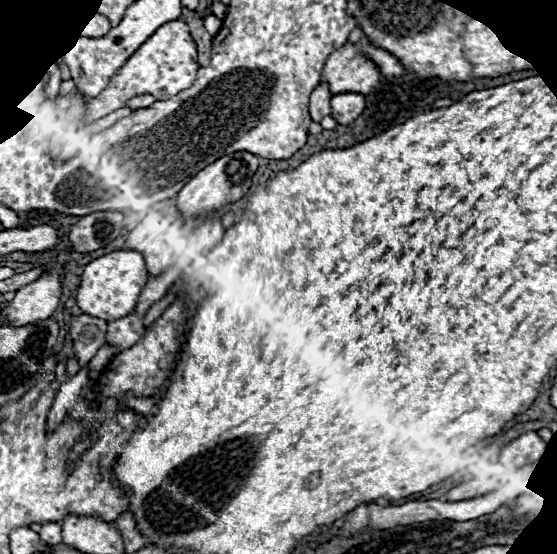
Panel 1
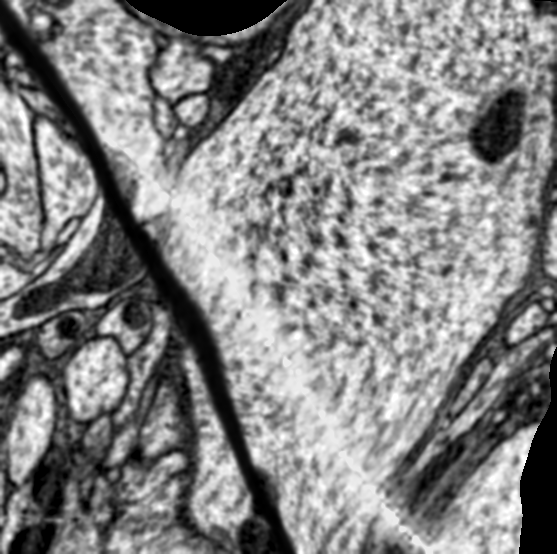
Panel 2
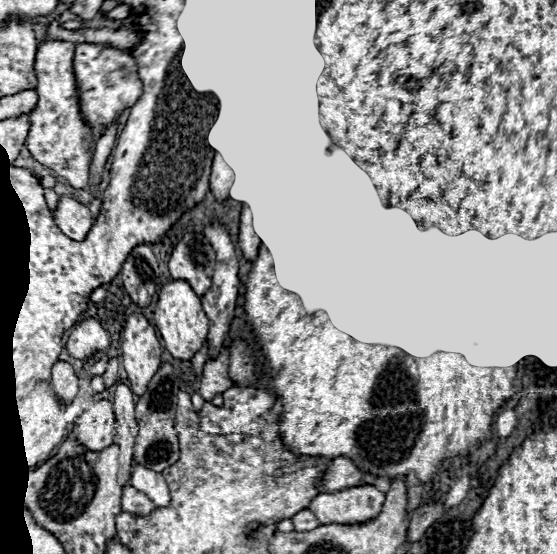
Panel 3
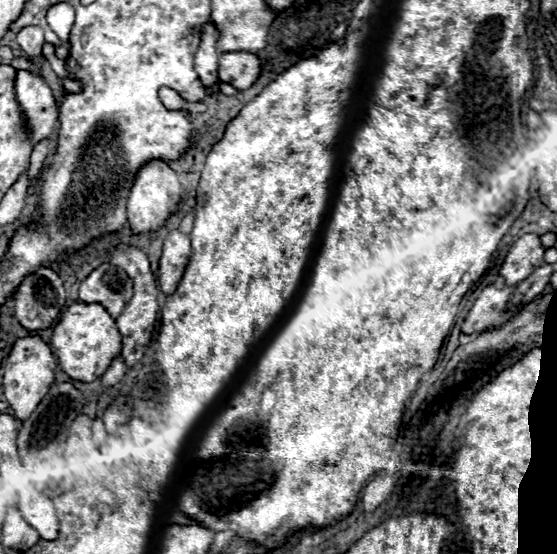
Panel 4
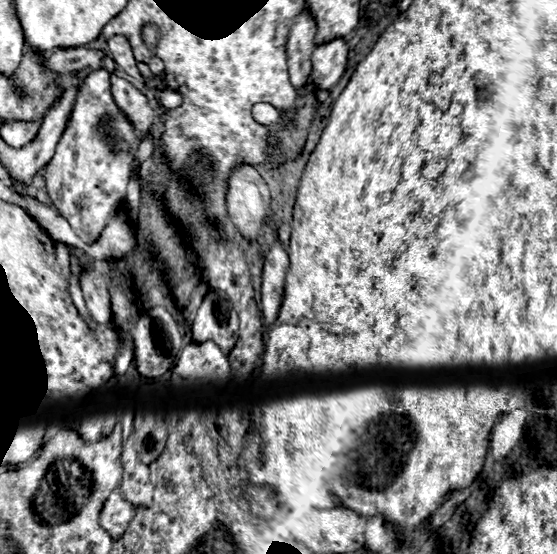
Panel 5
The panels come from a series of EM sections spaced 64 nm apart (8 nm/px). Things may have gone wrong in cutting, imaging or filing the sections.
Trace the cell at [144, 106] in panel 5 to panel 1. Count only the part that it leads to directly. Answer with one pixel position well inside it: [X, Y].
[166, 67]

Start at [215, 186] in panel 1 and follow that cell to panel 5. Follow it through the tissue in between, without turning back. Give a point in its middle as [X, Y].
[248, 195]

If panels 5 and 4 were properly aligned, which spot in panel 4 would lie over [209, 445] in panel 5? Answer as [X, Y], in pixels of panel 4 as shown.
[124, 492]

